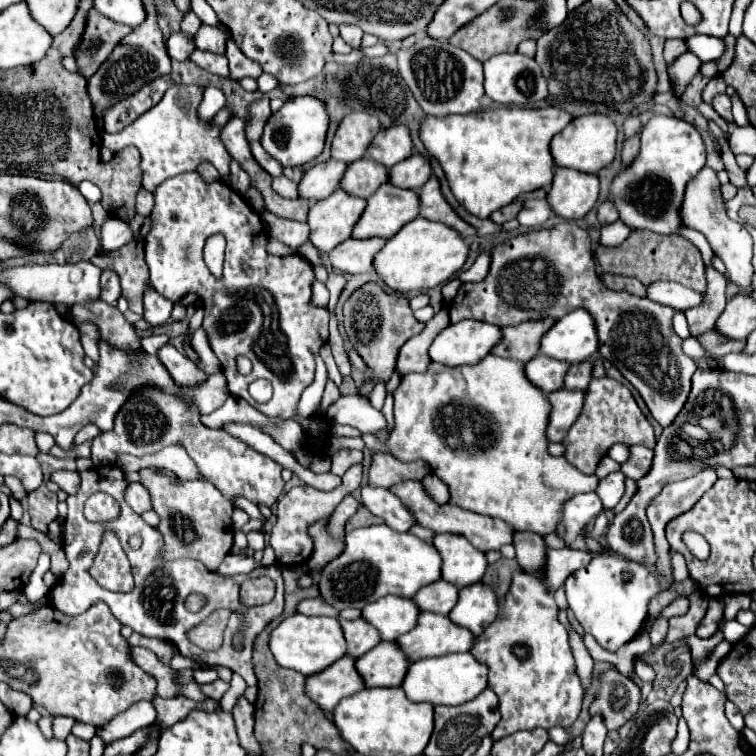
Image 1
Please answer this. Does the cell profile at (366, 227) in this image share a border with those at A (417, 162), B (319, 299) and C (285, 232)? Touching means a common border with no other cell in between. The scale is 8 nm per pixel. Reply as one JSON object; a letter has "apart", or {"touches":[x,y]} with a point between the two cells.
{"A":{"touches":[401,187]},"B":"apart","C":"apart"}

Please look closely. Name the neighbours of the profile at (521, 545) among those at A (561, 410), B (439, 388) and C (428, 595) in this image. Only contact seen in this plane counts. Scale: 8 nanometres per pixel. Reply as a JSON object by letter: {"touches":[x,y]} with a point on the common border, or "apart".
{"A":"apart","B":{"touches":[529,531]},"C":"apart"}

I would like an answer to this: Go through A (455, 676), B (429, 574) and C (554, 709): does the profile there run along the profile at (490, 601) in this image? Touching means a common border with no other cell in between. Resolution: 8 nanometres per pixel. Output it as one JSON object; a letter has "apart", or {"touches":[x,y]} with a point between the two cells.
{"A":"apart","B":"apart","C":{"touches":[492,621]}}

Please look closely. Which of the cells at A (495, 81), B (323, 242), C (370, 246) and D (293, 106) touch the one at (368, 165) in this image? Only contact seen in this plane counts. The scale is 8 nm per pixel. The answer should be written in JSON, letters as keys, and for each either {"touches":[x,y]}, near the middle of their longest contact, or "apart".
{"A":"apart","B":{"touches":[351,194]},"C":"apart","D":"apart"}

